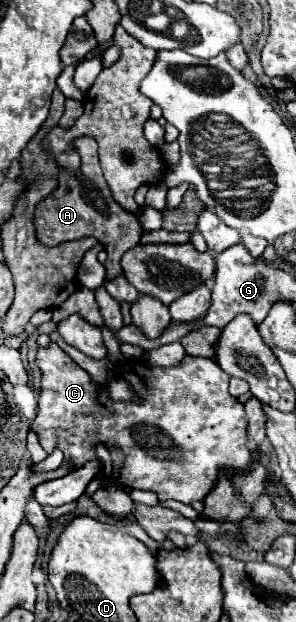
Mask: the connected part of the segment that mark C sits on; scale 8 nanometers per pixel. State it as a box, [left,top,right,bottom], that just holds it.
[30,340,250,504]

